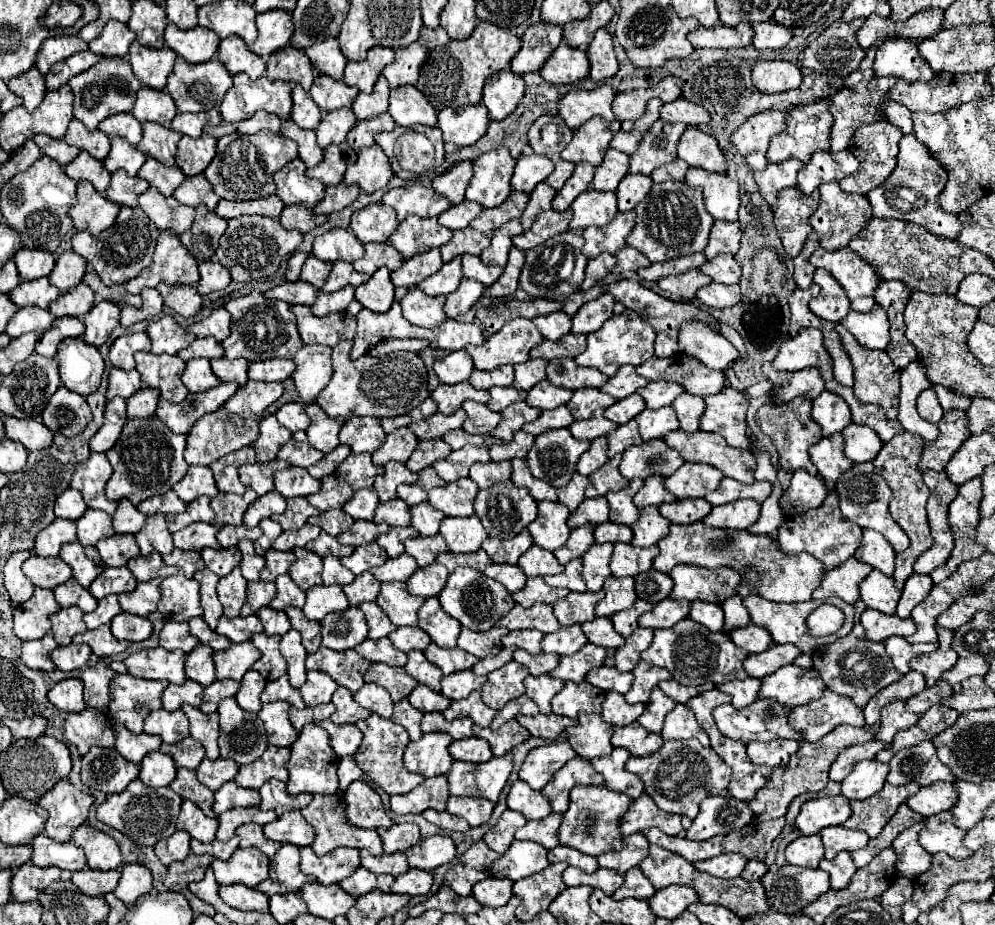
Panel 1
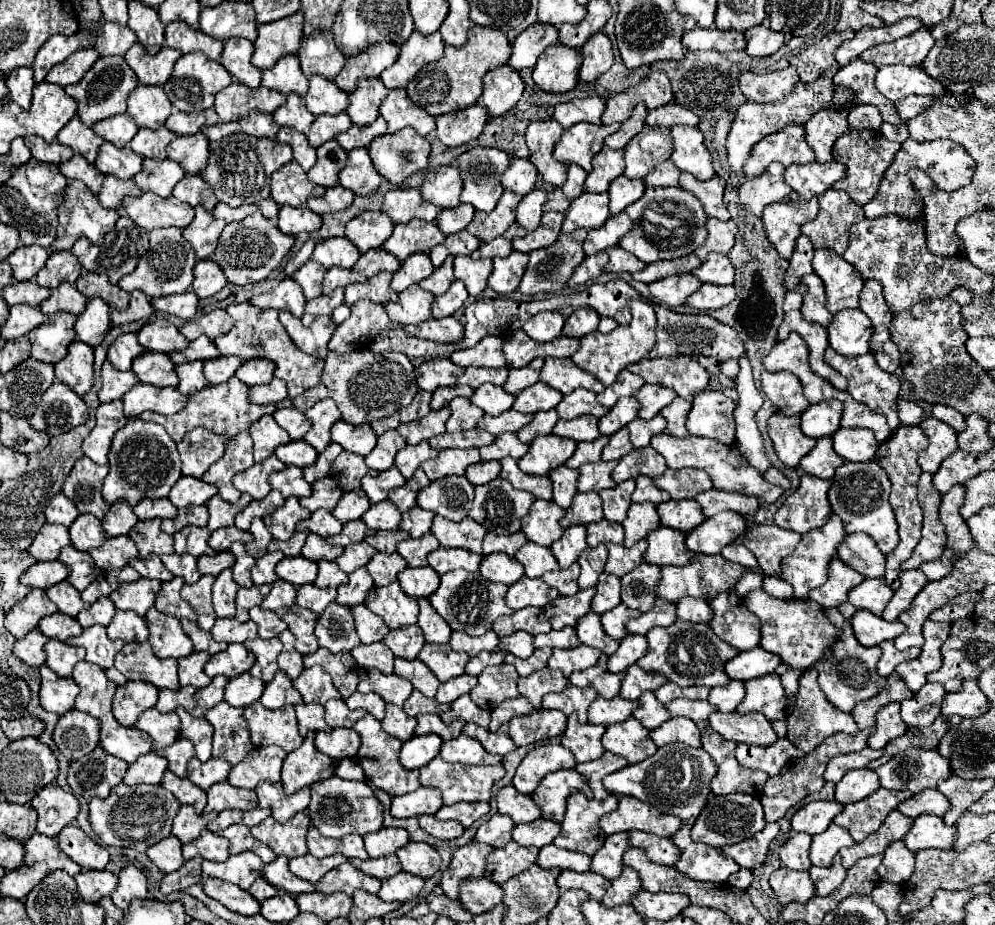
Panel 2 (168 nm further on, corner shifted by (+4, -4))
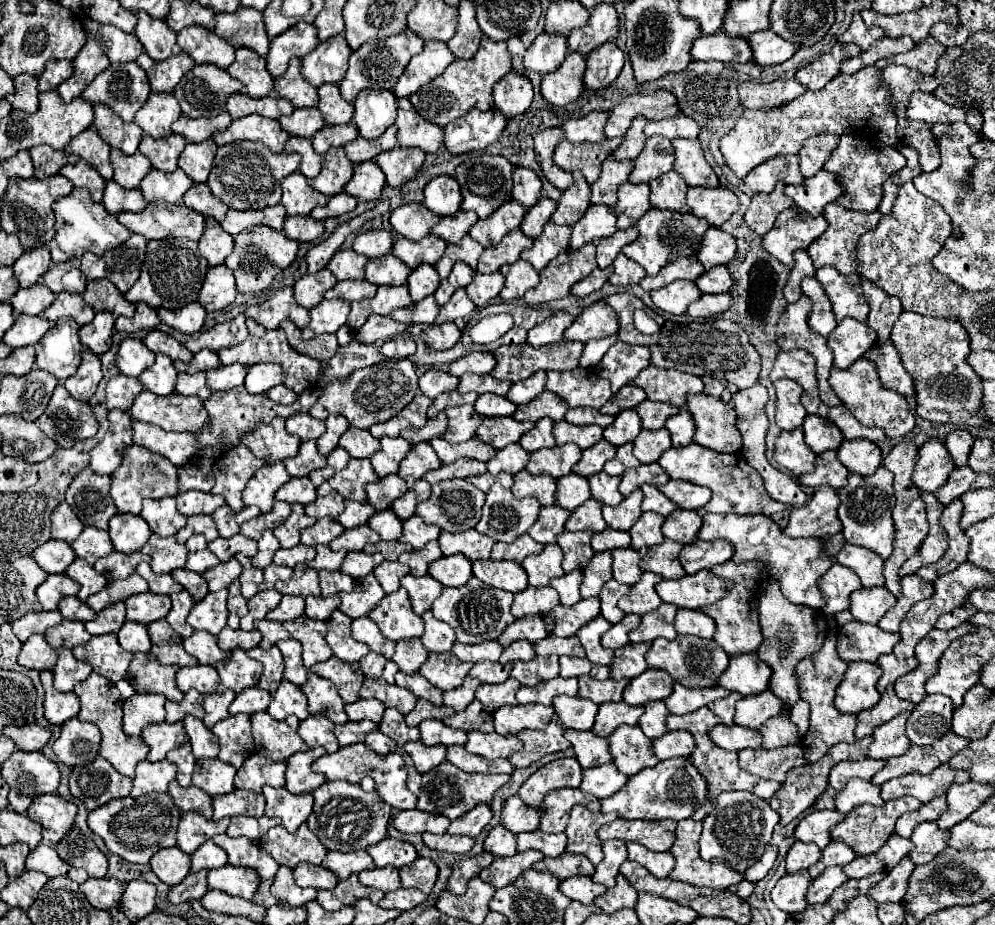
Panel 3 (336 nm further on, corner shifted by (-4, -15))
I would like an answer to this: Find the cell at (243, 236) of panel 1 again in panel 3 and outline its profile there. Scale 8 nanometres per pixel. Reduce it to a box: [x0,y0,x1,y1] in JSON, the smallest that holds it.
[225,226,299,292]

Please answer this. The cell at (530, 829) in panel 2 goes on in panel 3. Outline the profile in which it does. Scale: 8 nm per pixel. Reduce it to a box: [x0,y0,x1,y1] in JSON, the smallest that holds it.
[517,830,567,858]

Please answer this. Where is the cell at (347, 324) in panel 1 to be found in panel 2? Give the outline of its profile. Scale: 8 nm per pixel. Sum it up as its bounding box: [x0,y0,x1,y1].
[279,311,337,359]

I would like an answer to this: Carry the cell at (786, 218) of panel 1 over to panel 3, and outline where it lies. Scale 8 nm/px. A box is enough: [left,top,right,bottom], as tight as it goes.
[763,206,827,268]

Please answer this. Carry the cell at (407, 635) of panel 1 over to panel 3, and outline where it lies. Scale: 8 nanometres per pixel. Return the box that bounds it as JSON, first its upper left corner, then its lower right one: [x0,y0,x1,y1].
[393,638,429,672]

